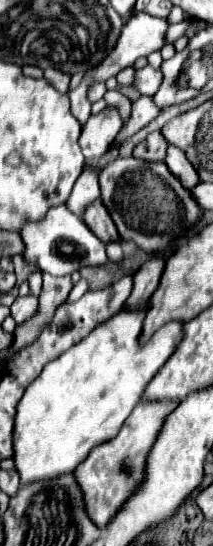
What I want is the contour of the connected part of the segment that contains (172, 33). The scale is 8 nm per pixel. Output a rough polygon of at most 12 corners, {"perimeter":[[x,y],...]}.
{"perimeter":[[190,18],[168,26],[166,44],[172,44],[176,38],[186,32],[192,20]]}

